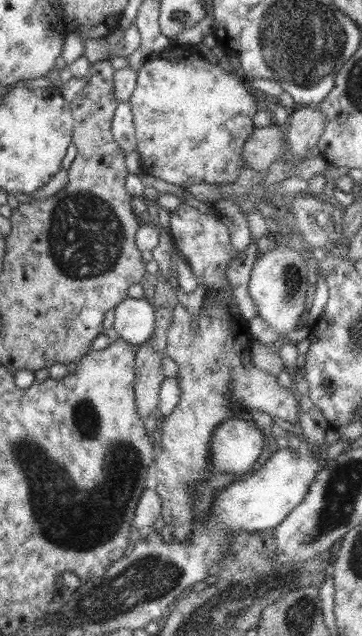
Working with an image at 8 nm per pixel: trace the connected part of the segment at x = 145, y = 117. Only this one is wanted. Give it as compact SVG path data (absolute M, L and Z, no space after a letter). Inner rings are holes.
M173 44L169 49L148 56L136 72L135 91L128 101L142 173L183 188L195 183L227 185L237 181L241 170L248 167L243 161L242 149L255 128L253 116L262 108L247 87L243 76L232 74L221 64L211 64L195 45Z

